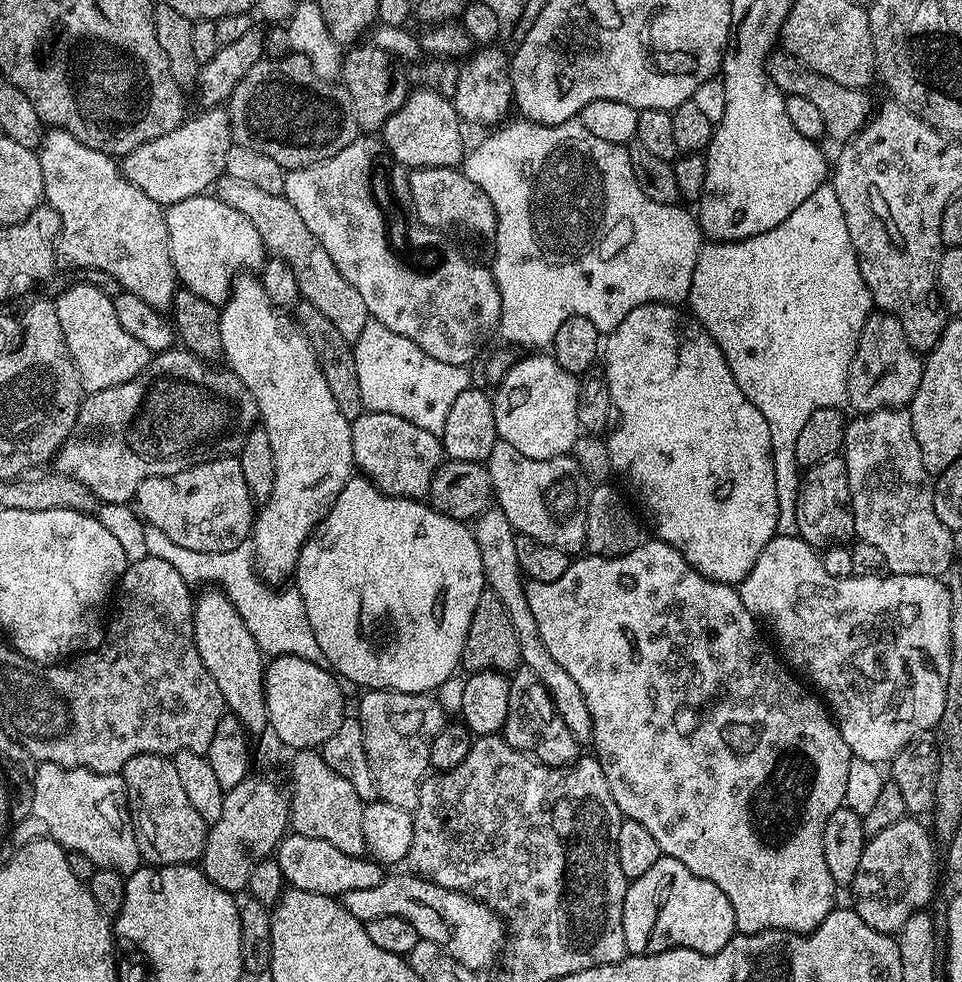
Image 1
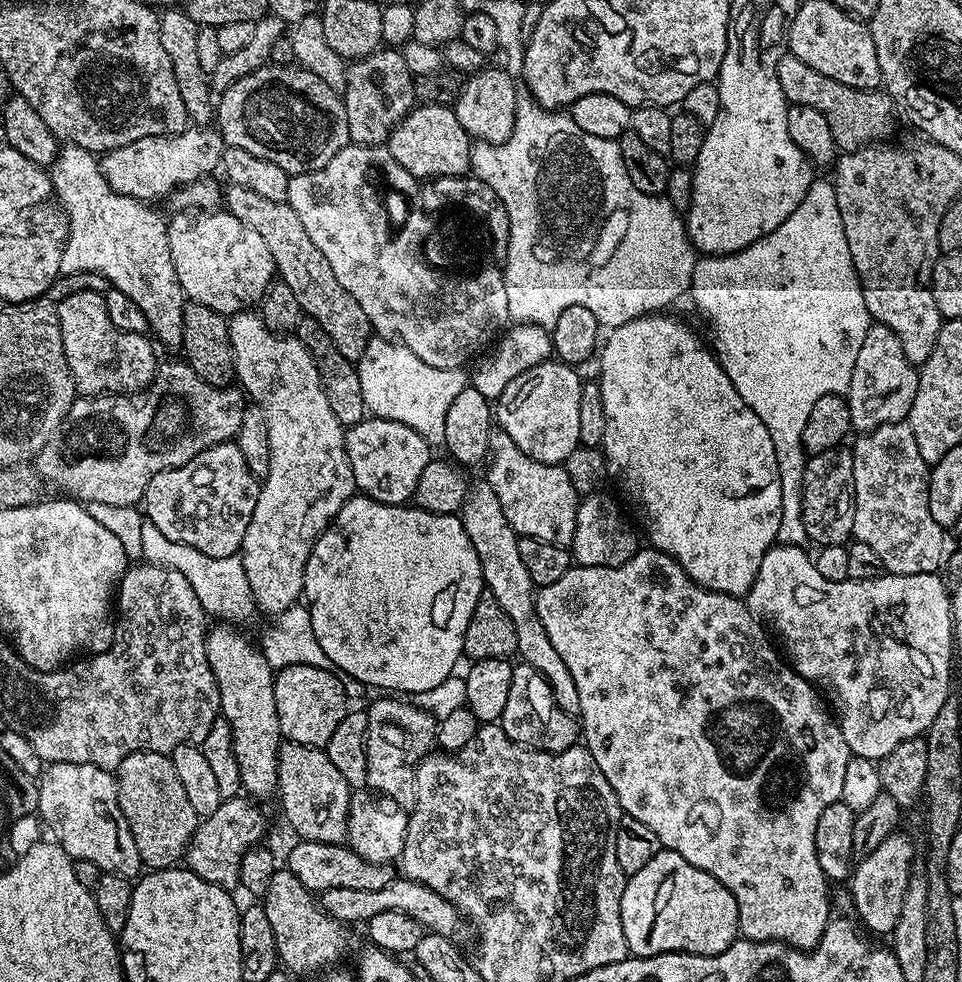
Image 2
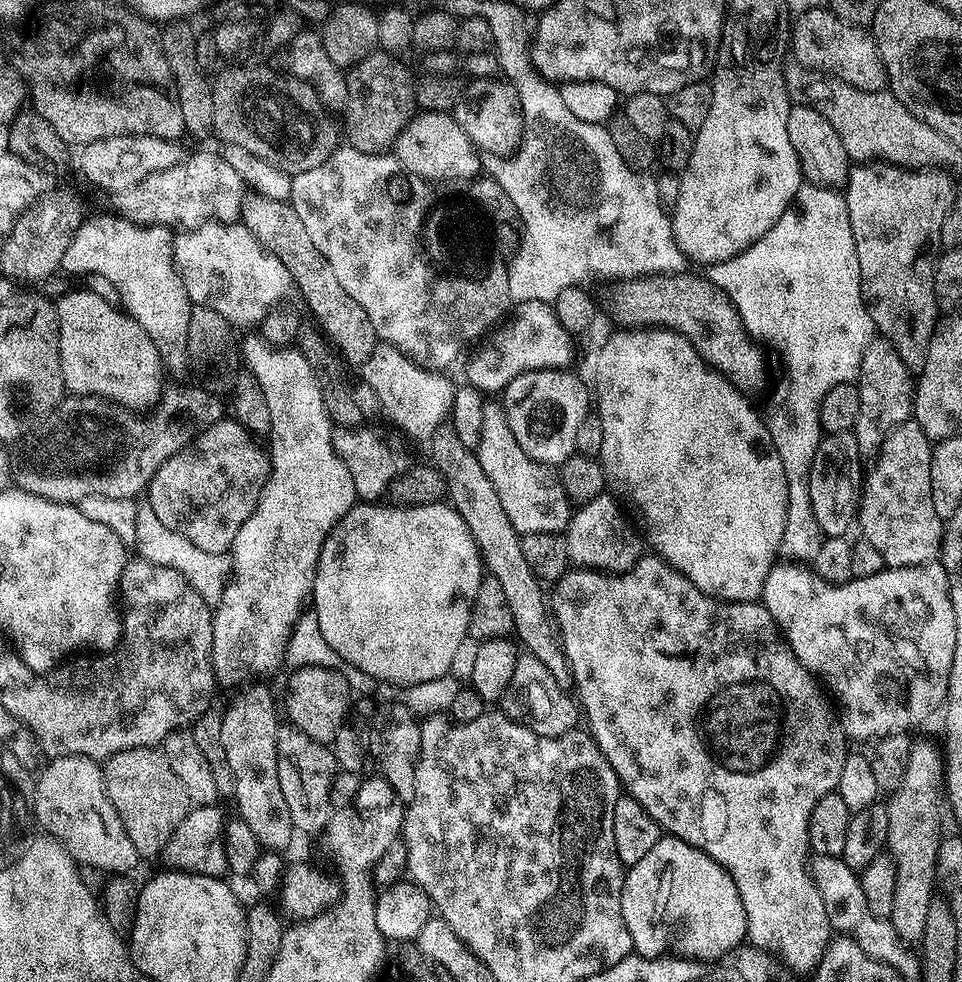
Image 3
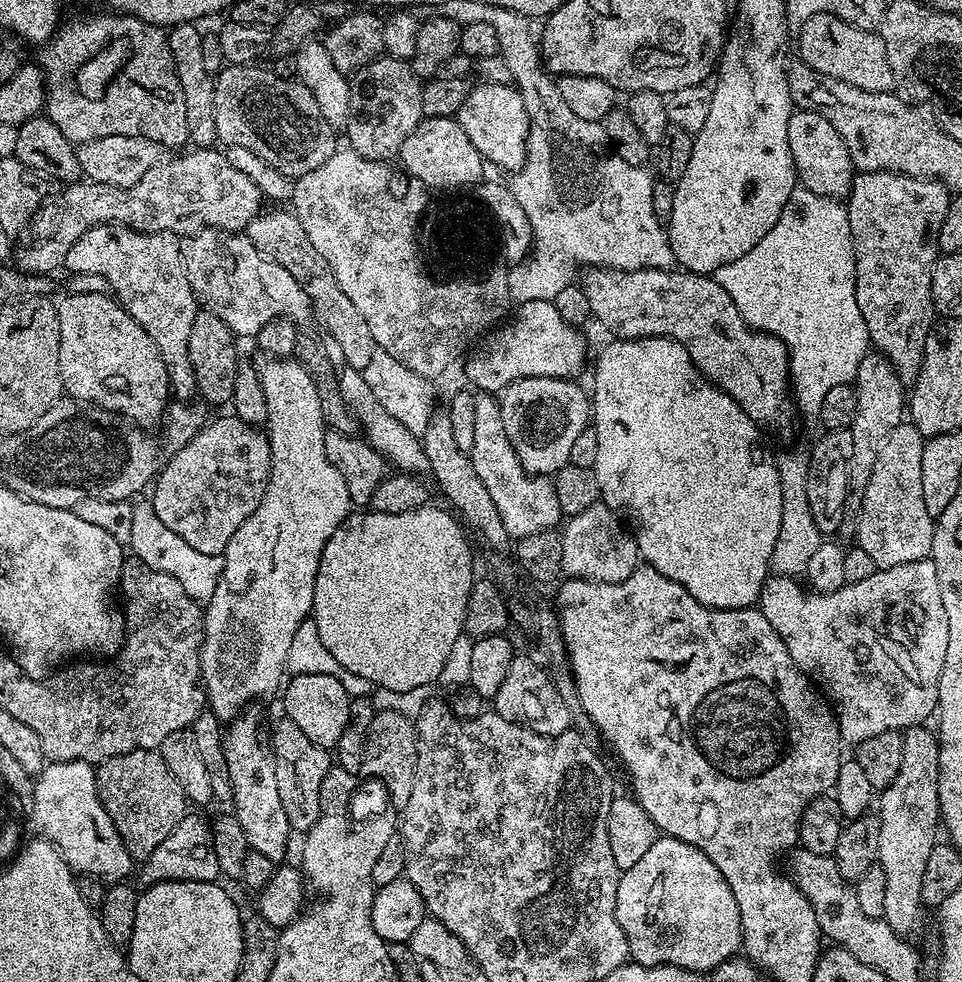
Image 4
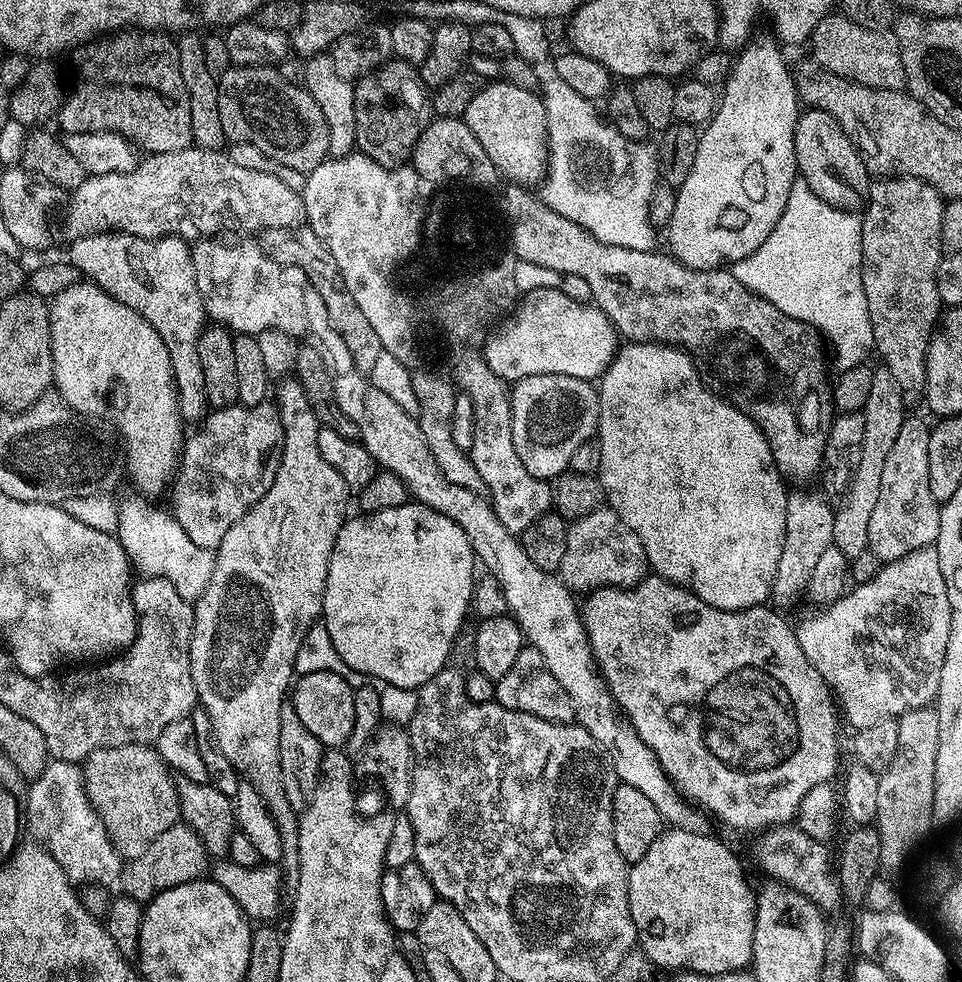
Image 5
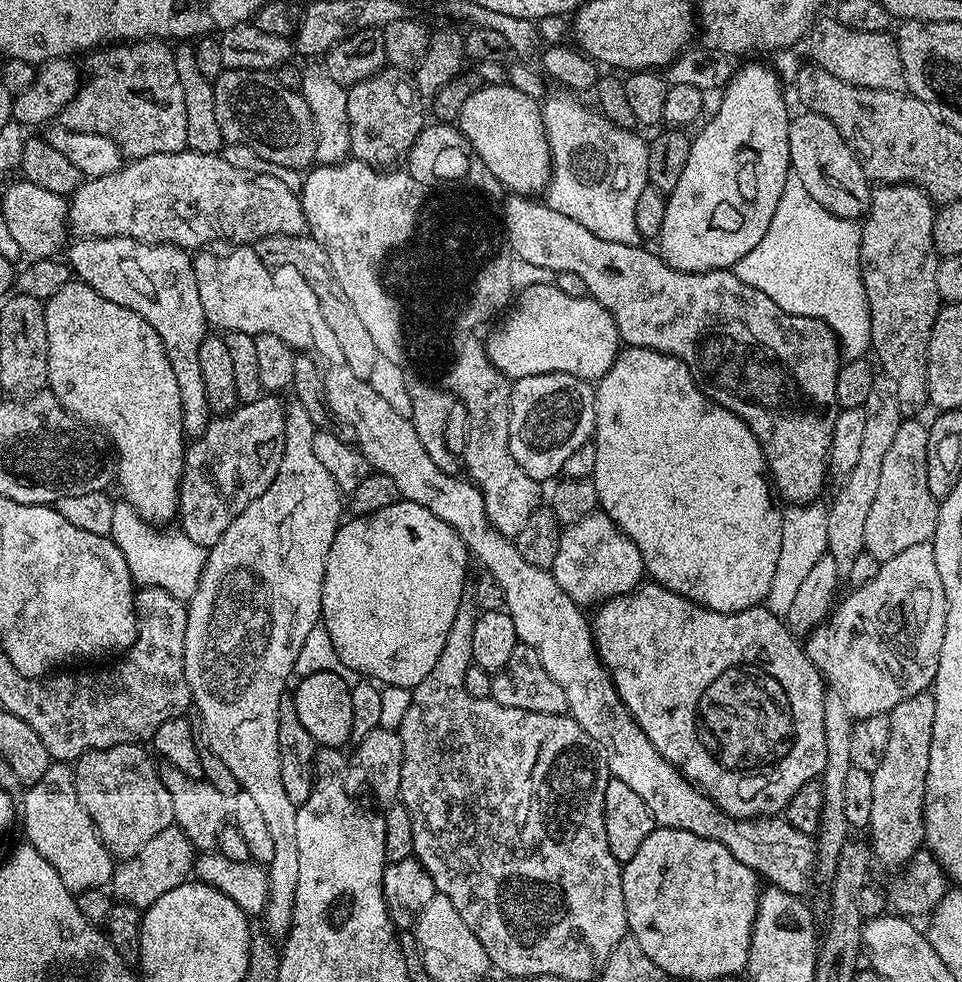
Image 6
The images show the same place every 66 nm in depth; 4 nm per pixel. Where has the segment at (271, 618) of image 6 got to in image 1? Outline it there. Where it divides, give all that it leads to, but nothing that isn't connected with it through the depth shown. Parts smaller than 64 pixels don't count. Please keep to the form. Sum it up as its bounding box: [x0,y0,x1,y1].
[220,275,354,582]

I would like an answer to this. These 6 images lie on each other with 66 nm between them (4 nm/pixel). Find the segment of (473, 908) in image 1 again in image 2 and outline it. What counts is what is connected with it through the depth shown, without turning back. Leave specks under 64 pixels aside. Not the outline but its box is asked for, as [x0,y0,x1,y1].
[322,878,466,938]

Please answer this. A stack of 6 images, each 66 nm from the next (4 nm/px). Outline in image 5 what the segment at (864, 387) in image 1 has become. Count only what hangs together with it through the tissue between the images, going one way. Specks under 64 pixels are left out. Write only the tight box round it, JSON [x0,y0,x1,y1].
[832,366,906,558]

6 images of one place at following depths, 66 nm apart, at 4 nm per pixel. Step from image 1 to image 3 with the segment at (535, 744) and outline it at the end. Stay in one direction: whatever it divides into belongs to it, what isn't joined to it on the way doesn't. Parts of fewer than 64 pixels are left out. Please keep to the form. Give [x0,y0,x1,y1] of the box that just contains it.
[502,654,578,736]

